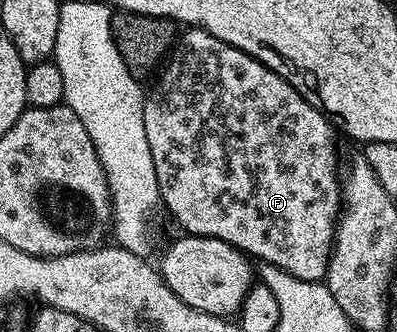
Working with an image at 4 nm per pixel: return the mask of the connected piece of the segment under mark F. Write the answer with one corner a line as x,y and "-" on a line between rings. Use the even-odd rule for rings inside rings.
190,27
185,32
183,37
181,34
177,38
164,68
157,74
159,77
154,90
151,93
149,90
145,94
144,135
148,135
152,163
156,163
156,183
161,204
178,220
179,227
187,234
227,241
251,258
275,264
276,267
282,268
298,279
321,282
325,278
326,268
330,266
330,251
334,247
334,230
340,216
338,141
334,138
335,126
331,118
327,117
318,106
304,100
284,78
276,75
276,71
272,71
252,55
216,39
216,35
203,29

